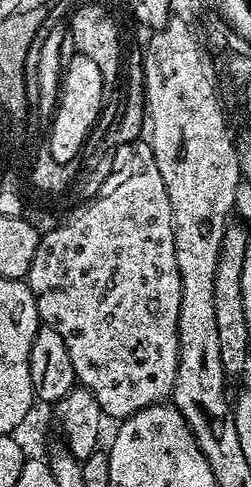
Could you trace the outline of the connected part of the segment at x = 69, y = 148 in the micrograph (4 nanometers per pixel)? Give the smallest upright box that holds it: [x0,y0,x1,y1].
[45,52,105,161]

